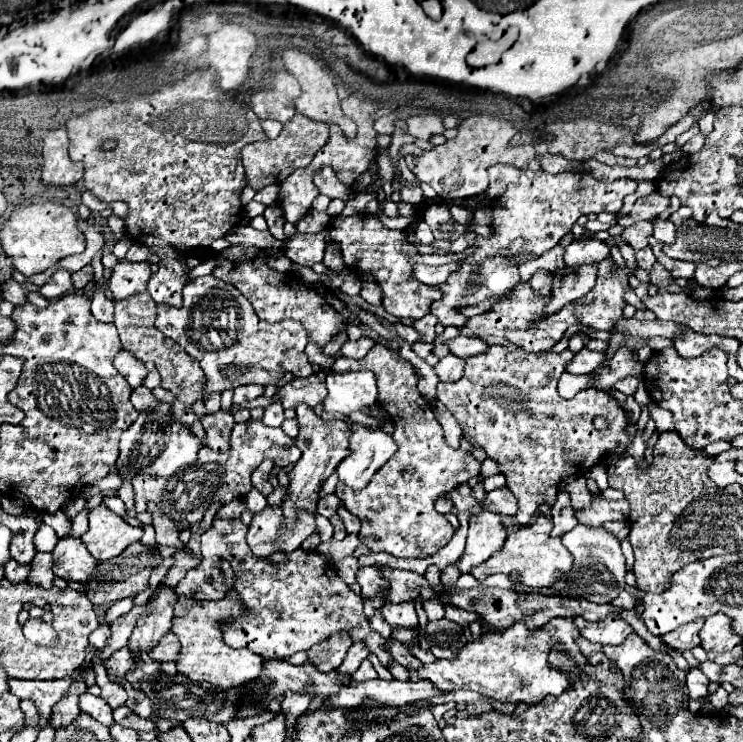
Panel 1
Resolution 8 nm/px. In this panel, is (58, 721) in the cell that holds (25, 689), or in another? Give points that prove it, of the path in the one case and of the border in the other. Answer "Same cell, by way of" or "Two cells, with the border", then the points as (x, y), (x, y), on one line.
Two cells, with the border (51, 717), (52, 708), (55, 706), (55, 703), (63, 695), (66, 695), (69, 687), (81, 677)

